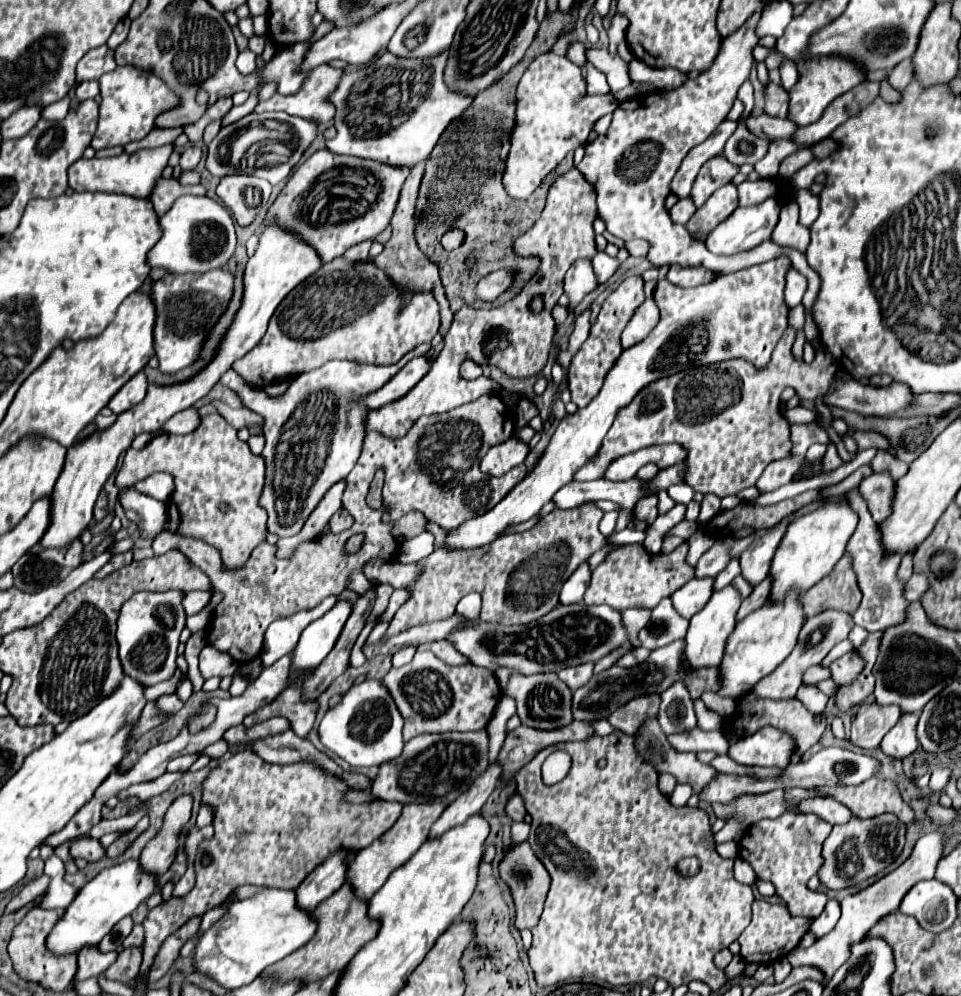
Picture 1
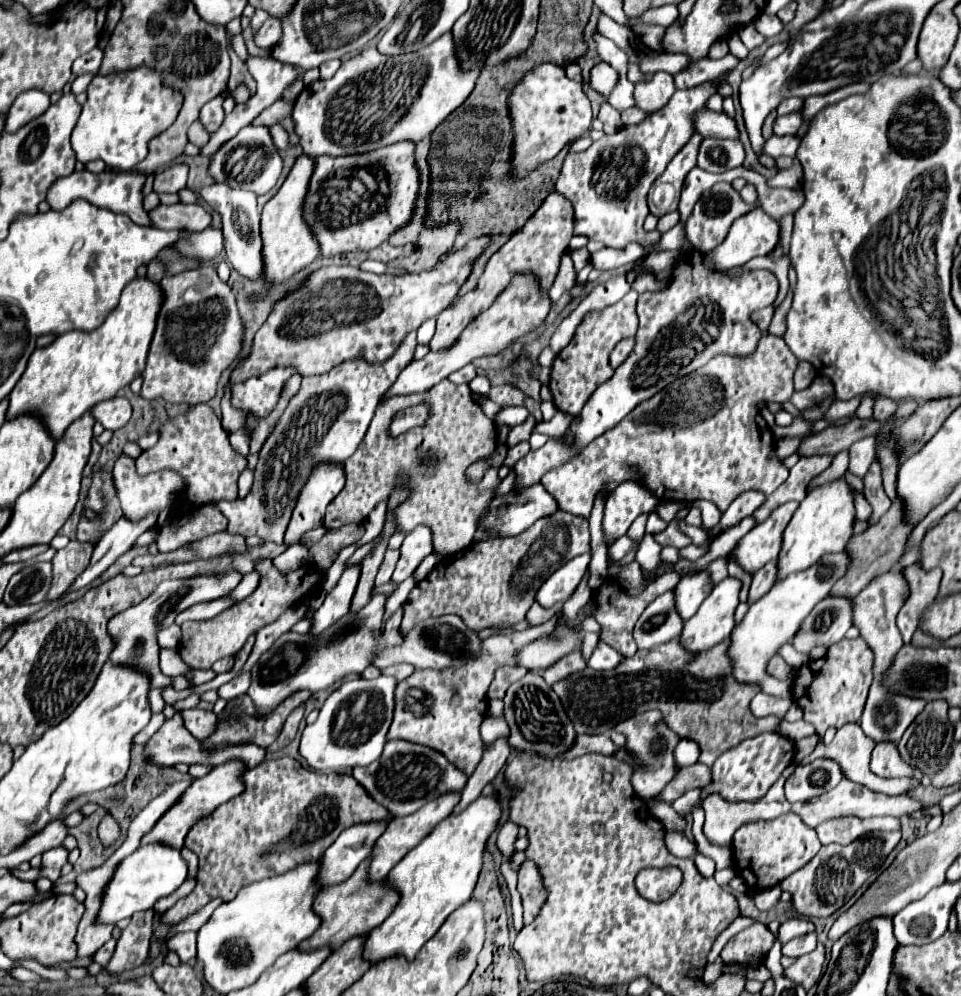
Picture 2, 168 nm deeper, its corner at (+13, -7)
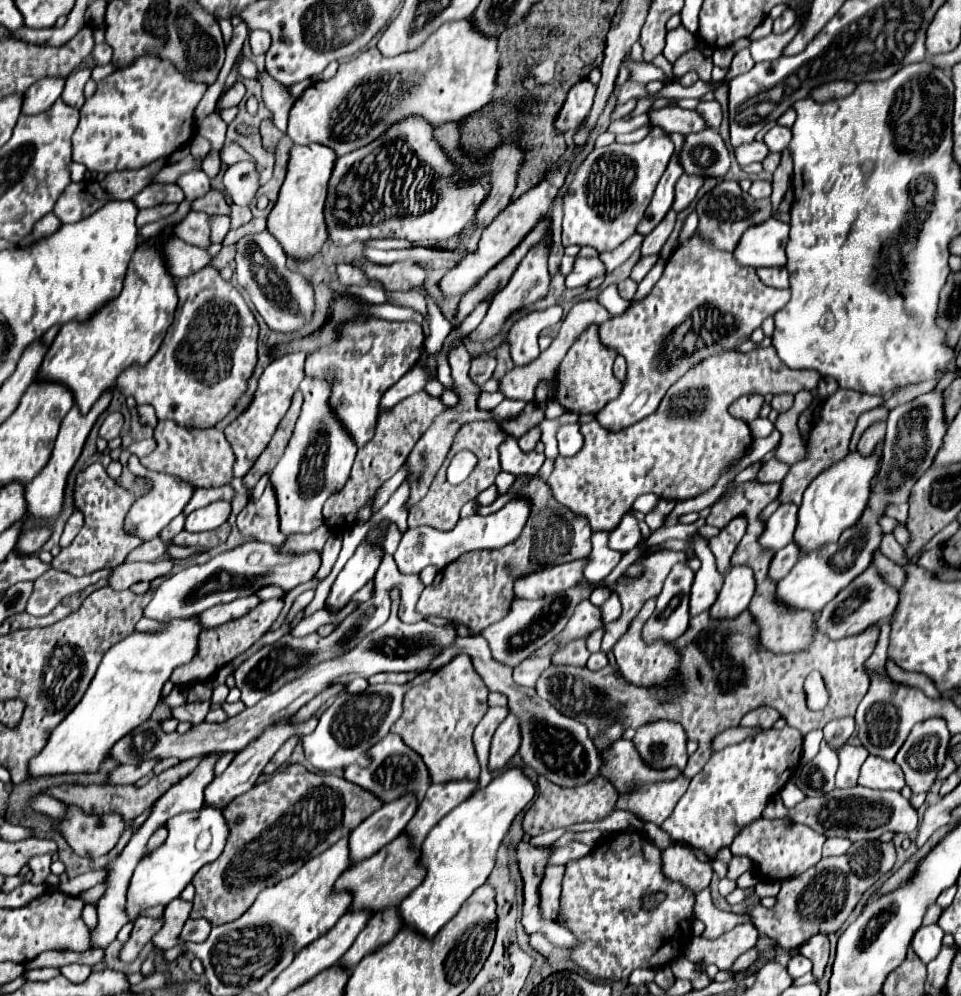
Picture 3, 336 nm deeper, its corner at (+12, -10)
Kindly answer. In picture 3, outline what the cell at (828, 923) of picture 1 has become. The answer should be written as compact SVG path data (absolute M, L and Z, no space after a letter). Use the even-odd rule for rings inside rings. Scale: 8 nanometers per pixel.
M795 954L795 956L791 956L791 960L787 964L787 970L789 970L791 978L799 978L799 976L811 972L811 960L805 958L803 954Z

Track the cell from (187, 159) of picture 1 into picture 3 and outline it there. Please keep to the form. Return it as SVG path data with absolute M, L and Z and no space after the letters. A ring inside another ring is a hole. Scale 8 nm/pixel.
M161 182L149 184L145 190L141 190L141 192L133 198L133 202L135 202L139 208L157 206L157 204L163 204L163 202L181 204L181 200L183 200L183 190L181 190L177 184L161 184Z

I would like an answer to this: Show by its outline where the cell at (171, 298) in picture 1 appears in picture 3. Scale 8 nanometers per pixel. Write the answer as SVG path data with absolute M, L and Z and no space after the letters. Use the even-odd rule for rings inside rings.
M211 266L201 268L187 278L179 278L175 282L175 288L179 296L179 318L171 324L157 354L143 368L129 368L129 372L119 378L117 390L125 396L133 396L137 404L151 404L159 420L175 420L179 426L197 428L215 426L227 416L227 412L247 388L247 378L253 374L257 362L259 326L237 288L225 282Z

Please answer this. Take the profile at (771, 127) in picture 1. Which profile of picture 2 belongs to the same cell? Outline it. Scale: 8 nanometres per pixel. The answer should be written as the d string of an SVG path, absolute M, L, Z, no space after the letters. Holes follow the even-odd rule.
M702 109L698 117L694 117L694 131L702 137L718 137L718 139L738 139L738 129L732 117L724 113L714 113L710 109Z

